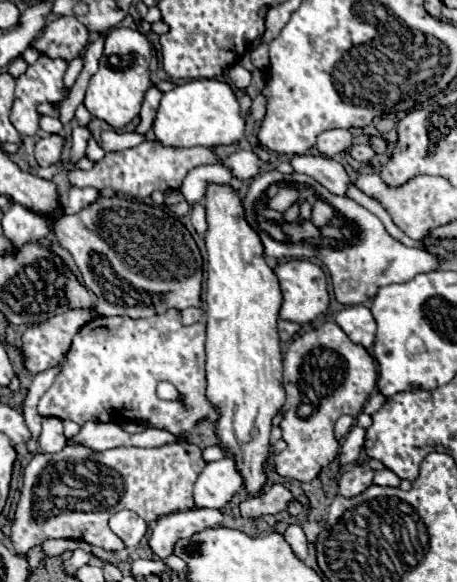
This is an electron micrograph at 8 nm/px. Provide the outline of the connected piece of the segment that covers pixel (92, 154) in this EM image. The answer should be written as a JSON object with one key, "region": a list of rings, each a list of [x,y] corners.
{"region":[[[94,138],[90,139],[90,144],[88,144],[85,157],[93,162],[100,161],[105,156],[104,150],[99,146]]]}

